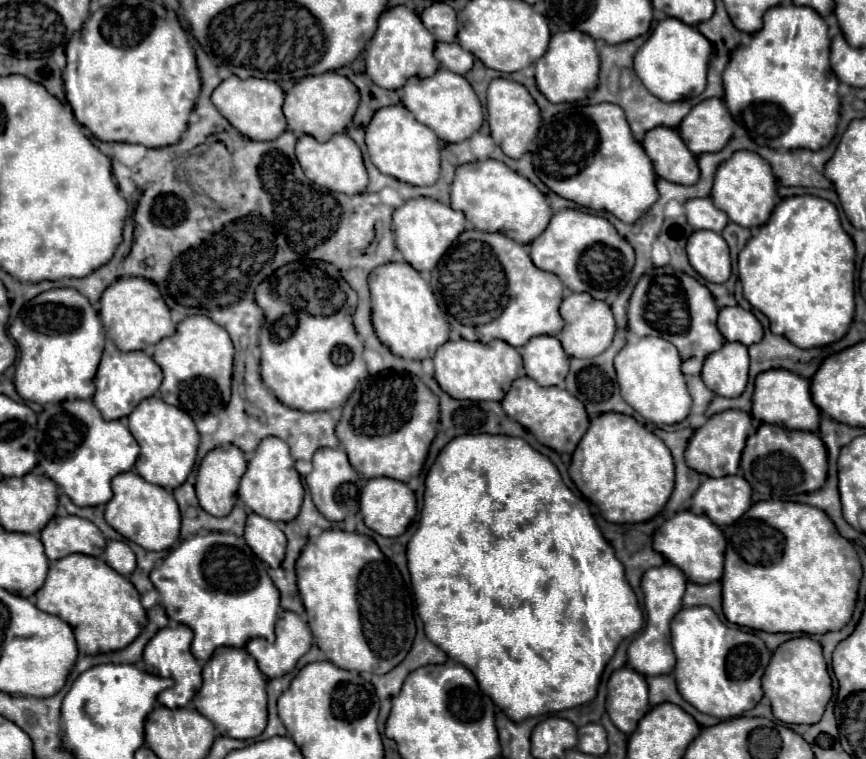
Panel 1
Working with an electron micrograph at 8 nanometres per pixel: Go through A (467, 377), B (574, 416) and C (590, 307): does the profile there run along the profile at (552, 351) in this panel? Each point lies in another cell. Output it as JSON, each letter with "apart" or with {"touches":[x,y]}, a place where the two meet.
{"A":{"touches":[520,356]},"B":{"touches":[539,383]},"C":{"touches":[562,348]}}

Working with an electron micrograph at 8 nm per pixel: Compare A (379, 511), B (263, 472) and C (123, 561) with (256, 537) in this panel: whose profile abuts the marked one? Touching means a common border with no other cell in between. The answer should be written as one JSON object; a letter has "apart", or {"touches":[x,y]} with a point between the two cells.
{"A":"apart","B":{"touches":[263,516]},"C":"apart"}

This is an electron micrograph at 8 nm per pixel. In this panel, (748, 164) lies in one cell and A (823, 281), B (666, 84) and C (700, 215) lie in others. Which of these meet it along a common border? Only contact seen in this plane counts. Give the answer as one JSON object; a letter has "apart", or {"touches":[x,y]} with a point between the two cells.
{"A":{"touches":[770,214]},"B":"apart","C":{"touches":[719,208]}}

